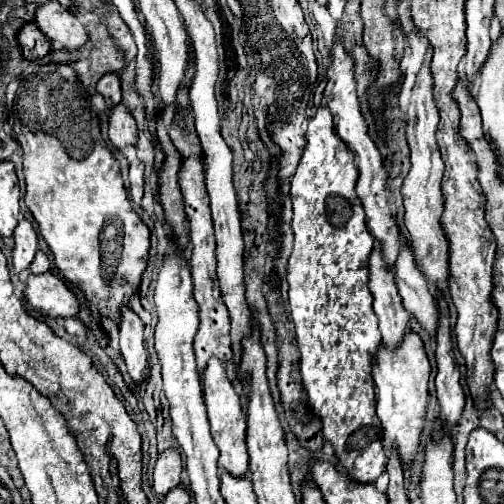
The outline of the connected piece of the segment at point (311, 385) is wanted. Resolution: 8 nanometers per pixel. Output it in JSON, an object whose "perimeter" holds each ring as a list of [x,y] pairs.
{"perimeter":[[[318,108],[316,116],[310,120],[308,124],[308,130],[306,130],[306,150],[302,154],[302,160],[296,168],[296,174],[290,182],[290,198],[292,198],[292,208],[294,208],[294,218],[292,218],[292,232],[294,232],[294,250],[292,250],[292,256],[288,260],[288,274],[286,274],[286,280],[290,284],[288,288],[288,306],[290,306],[290,314],[292,314],[292,320],[294,320],[294,328],[296,328],[296,338],[298,338],[298,350],[300,350],[300,374],[302,374],[302,382],[304,382],[304,388],[308,392],[308,400],[310,400],[310,406],[314,408],[316,414],[322,416],[322,424],[324,424],[324,438],[332,442],[332,446],[336,448],[336,456],[340,460],[340,464],[348,470],[348,474],[358,480],[358,482],[374,482],[384,470],[386,470],[386,462],[388,462],[388,456],[386,456],[386,450],[382,446],[382,424],[376,416],[376,406],[374,406],[374,382],[372,382],[372,358],[382,342],[382,336],[380,336],[380,330],[378,330],[378,318],[372,310],[373,298],[368,288],[369,282],[369,268],[368,259],[372,252],[374,239],[366,226],[366,214],[364,214],[364,206],[362,202],[358,200],[356,192],[354,192],[354,186],[356,186],[356,178],[358,178],[358,170],[356,166],[352,164],[352,152],[348,150],[348,146],[336,136],[336,130],[334,130],[334,120],[332,120],[332,114],[328,108]]]}

